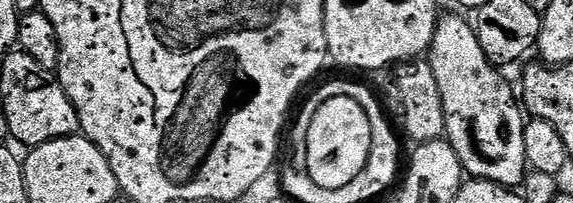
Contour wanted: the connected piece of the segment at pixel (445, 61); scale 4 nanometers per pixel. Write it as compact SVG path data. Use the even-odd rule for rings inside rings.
M443 16L434 32L434 42L430 44L428 60L436 75L436 85L440 87L440 97L446 111L446 134L450 146L454 148L460 159L463 170L471 178L480 181L491 181L507 187L521 186L528 176L524 151L527 118L522 117L523 110L516 100L515 86L513 89L498 74L501 72L496 66L484 55L484 47L480 47L477 28L471 22L469 25L462 17Z

